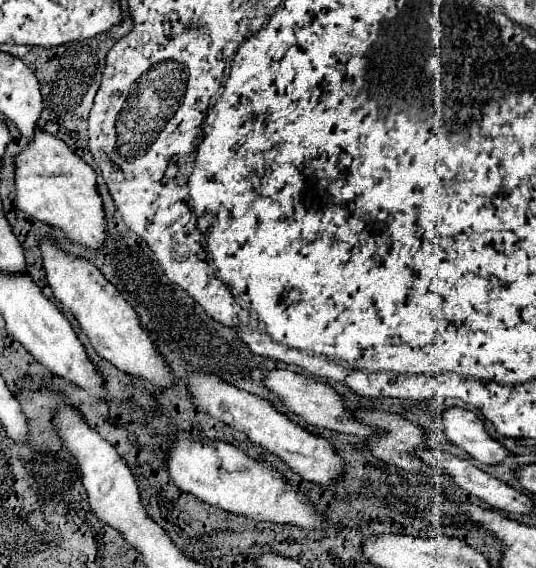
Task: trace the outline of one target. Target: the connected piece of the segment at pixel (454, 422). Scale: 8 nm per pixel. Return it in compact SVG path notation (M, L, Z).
M459 407L447 409L443 423L447 437L479 463L501 465L505 457L511 457L511 451L487 433L485 423L473 411Z

